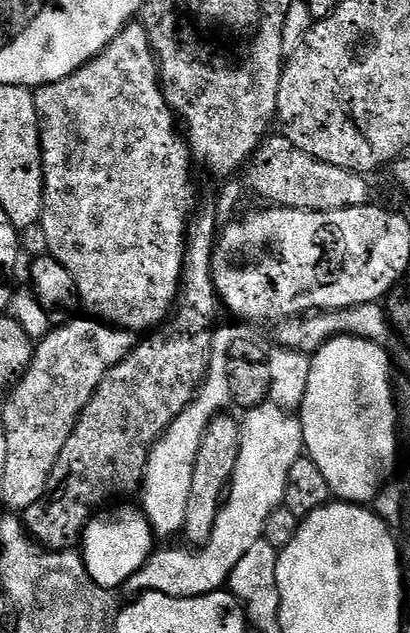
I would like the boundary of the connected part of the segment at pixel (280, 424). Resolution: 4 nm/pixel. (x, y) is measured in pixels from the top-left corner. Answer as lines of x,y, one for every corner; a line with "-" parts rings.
274,348
267,353
266,359
272,379
269,400
249,407
245,411
246,419
241,419
240,460
236,460
236,472
229,485
232,496
228,506
219,510
216,528
212,528
208,544
190,552
194,554
155,549
144,568
127,580
124,590
130,596
162,592
164,596
173,598
199,598
223,589
229,583
232,568
240,564
248,548
262,541
268,516
285,503
288,472
292,472
292,464
296,464
296,460
304,457
301,417
294,415
293,418
286,410
301,411
304,392
308,392
311,355
301,354
298,350

